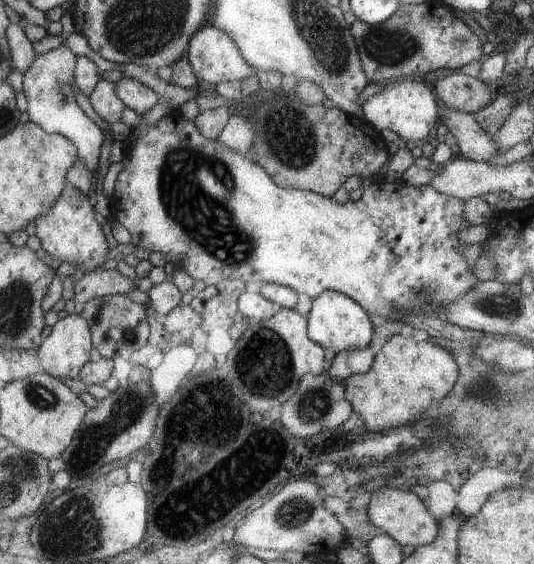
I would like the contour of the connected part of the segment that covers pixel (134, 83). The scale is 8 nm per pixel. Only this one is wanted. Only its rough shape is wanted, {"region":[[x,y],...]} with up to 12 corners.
{"region":[[123,75],[114,84],[121,103],[136,115],[157,102],[155,93]]}

